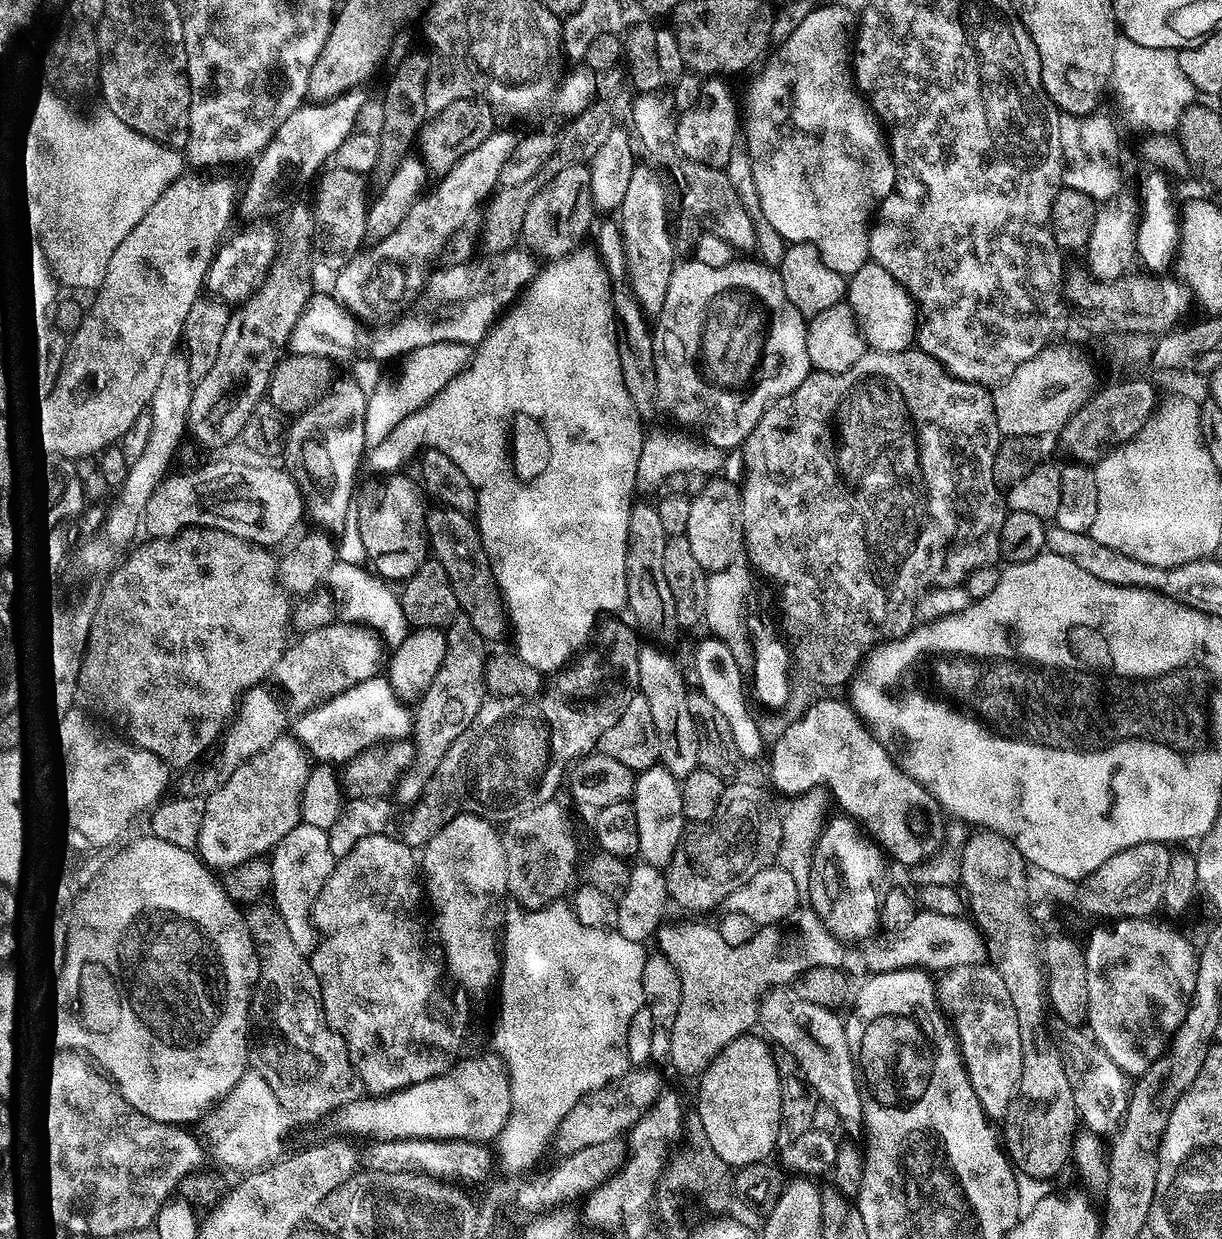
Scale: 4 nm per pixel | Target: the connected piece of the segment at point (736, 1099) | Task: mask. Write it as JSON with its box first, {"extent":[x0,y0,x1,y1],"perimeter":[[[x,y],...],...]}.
{"extent":[698,1034,785,1169],"perimeter":[[[756,1034],[739,1036],[730,1042],[699,1077],[698,1115],[702,1118],[706,1138],[710,1138],[710,1146],[722,1162],[733,1169],[744,1168],[747,1164],[767,1161],[768,1155],[777,1151],[776,1139],[782,1136],[780,1111],[785,1093],[780,1083],[777,1053],[767,1039]]]}

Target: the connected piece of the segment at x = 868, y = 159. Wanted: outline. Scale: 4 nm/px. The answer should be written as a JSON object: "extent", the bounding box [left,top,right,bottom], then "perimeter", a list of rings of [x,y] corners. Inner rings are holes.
{"extent":[742,2,896,278],"perimeter":[[[839,2],[824,4],[821,8],[820,5],[813,7],[812,12],[806,14],[802,22],[798,22],[795,30],[775,45],[776,53],[774,48],[771,55],[763,61],[759,69],[761,72],[749,82],[744,100],[742,96],[742,136],[743,139],[748,139],[746,160],[752,165],[752,181],[756,186],[754,194],[756,198],[760,198],[760,212],[764,215],[765,222],[784,239],[784,242],[813,244],[830,268],[845,278],[851,278],[863,264],[869,263],[868,234],[874,213],[896,186],[896,167],[892,161],[892,150],[886,139],[882,121],[873,112],[871,104],[864,99],[863,92],[856,87],[856,78],[852,71],[852,49],[857,23],[857,13],[853,9],[844,8]]]}

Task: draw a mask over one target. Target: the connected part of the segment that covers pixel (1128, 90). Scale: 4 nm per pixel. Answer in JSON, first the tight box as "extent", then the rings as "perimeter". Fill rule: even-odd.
{"extent":[1110,35,1198,134],"perimeter":[[[1123,35],[1115,42],[1110,88],[1129,122],[1154,134],[1173,131],[1180,123],[1181,114],[1198,96],[1196,87],[1181,68],[1180,56],[1175,49],[1141,46]]]}

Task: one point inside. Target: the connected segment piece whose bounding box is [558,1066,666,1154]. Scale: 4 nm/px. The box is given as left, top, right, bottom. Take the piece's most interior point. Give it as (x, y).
(608, 1114)

